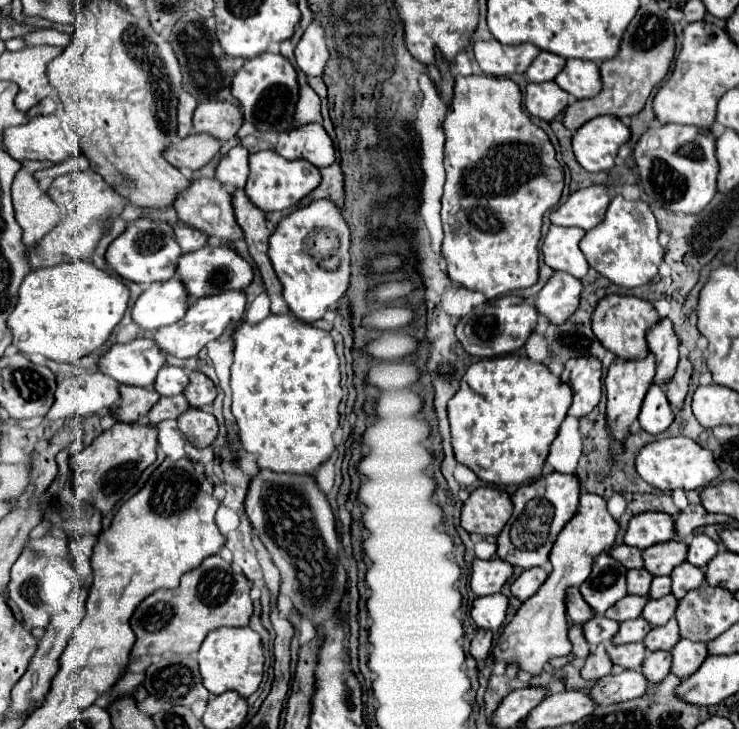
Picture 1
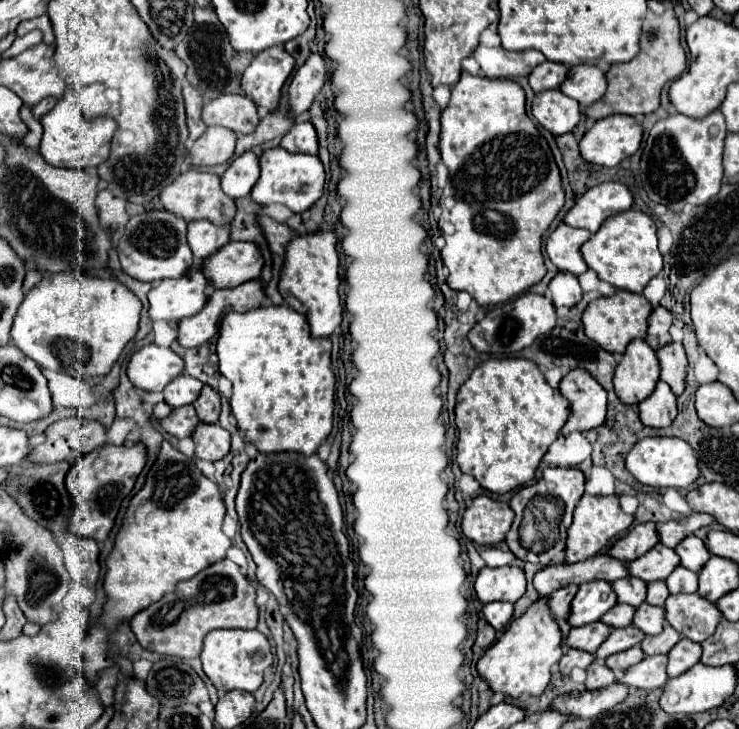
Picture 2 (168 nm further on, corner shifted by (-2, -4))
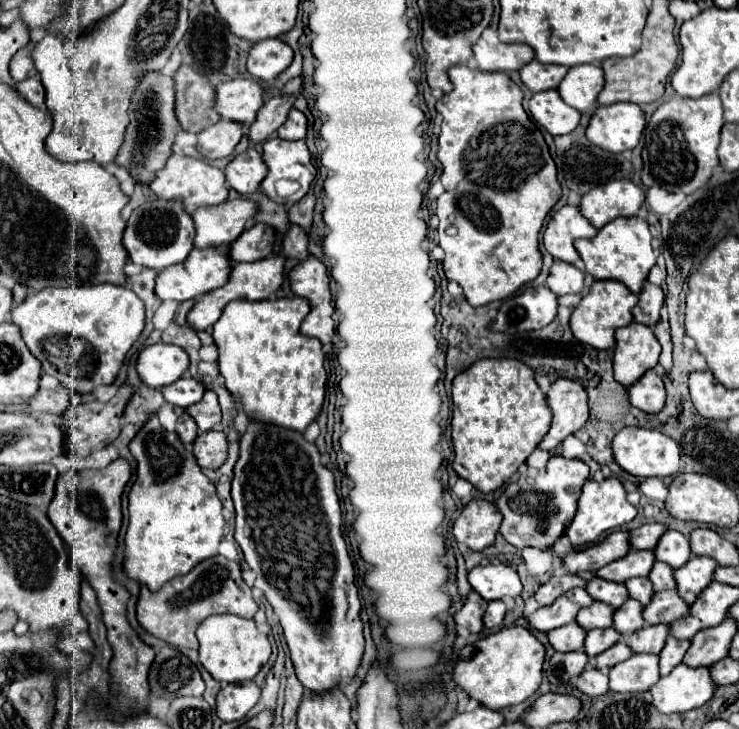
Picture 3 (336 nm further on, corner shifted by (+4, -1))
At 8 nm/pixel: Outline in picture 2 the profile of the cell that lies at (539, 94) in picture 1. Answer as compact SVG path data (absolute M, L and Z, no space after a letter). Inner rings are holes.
M560 90L538 92L532 102L532 116L554 136L574 130L580 120L580 106Z

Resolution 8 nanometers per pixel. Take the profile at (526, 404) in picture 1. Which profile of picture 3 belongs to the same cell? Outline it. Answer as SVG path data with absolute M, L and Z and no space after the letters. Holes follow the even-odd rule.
M480 359L466 371L458 373L452 381L452 443L454 463L452 469L458 477L470 481L478 491L492 493L500 489L530 457L538 443L548 433L552 413L548 411L546 395L534 381L534 371L516 359Z

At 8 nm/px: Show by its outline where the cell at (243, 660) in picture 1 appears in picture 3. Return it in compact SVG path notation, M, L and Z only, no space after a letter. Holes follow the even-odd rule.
M214 615L200 623L196 635L200 641L200 663L222 685L252 681L270 659L270 641L258 631L252 619L242 619L238 615Z

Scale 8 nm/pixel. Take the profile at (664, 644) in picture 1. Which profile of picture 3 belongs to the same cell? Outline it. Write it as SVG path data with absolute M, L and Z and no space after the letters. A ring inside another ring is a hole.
M648 625L636 633L624 635L624 643L634 651L634 653L660 653L668 637L668 627L666 625Z

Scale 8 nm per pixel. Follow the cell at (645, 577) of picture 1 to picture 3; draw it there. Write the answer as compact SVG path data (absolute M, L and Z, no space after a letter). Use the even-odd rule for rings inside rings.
M594 577L592 581L588 581L586 591L596 601L608 603L612 607L620 607L630 597L626 587L624 587L624 583L612 583L612 581L606 581L606 579L600 579L600 577Z

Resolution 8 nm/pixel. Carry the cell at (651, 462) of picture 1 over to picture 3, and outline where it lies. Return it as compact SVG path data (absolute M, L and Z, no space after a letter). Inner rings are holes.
M624 427L616 433L612 449L616 463L634 477L674 477L680 471L680 447L674 439L656 429Z

